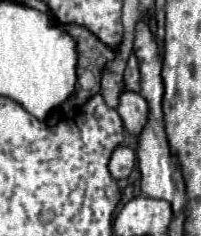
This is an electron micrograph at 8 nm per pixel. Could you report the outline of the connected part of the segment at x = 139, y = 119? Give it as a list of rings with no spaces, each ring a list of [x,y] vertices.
[[[123,90],[119,96],[117,112],[119,112],[125,128],[133,136],[137,136],[141,132],[141,128],[145,126],[145,118],[149,114],[149,108],[147,108],[147,102],[141,94],[131,92],[131,90]]]

